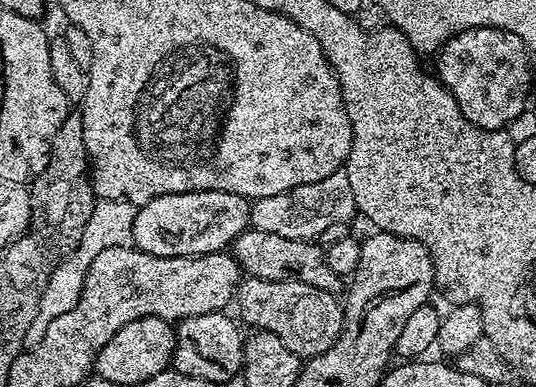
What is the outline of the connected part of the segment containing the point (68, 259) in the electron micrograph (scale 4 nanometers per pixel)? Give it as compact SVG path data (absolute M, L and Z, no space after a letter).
M104 198L91 205L85 215L84 225L81 227L82 235L77 248L55 265L52 276L48 280L48 288L44 288L44 296L40 300L40 308L36 312L36 320L32 320L29 336L31 343L36 344L42 339L46 325L52 320L56 320L56 316L64 316L64 312L72 312L76 300L80 300L80 292L84 288L84 276L88 272L92 260L96 260L96 256L100 256L100 252L104 252L104 248L128 246L133 243L135 221L136 207L131 202Z

